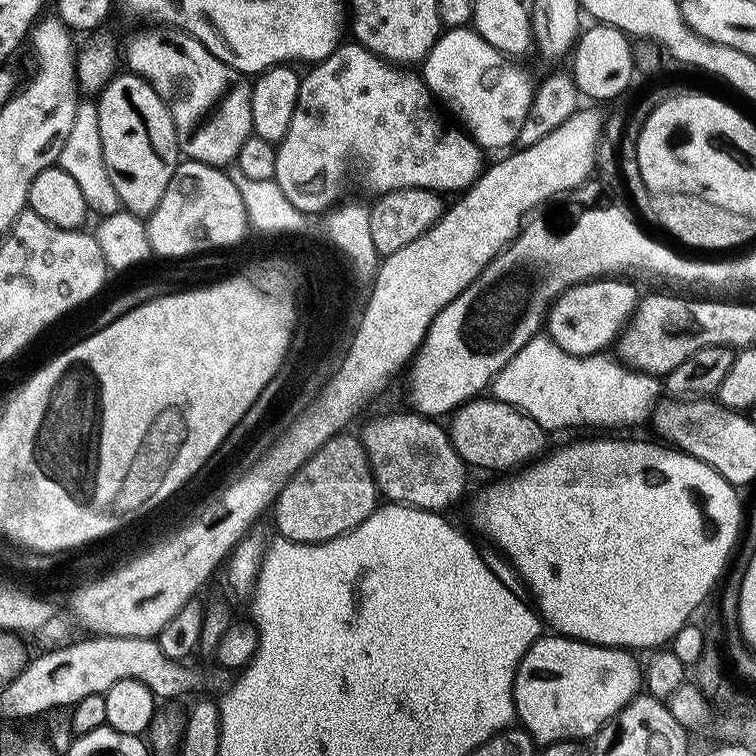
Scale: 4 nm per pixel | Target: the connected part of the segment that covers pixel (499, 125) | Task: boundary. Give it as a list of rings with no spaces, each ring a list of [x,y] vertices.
[[[449,27],[441,31],[440,37],[424,57],[422,75],[432,95],[459,121],[464,131],[480,145],[481,149],[508,147],[511,149],[516,144],[519,130],[530,110],[534,93],[534,81],[532,82],[531,78],[516,64],[519,63],[513,62],[503,52],[490,46],[490,42],[483,40],[471,27]]]

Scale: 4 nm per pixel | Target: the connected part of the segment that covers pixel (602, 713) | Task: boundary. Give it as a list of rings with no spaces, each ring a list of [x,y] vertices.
[[[544,634],[540,639],[536,640],[526,650],[526,654],[522,658],[522,662],[516,671],[514,678],[514,686],[512,687],[512,697],[516,703],[516,720],[521,724],[523,731],[527,732],[532,737],[537,745],[547,746],[549,744],[557,744],[560,740],[574,740],[577,742],[583,741],[583,736],[587,738],[595,737],[596,732],[610,717],[617,716],[625,706],[627,706],[642,688],[642,668],[631,651],[623,648],[603,648],[600,644],[588,644],[585,640],[571,640],[569,636],[561,636],[559,634]]]

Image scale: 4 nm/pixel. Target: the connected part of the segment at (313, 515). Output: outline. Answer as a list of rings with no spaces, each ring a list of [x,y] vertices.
[[[341,434],[330,438],[326,446],[315,452],[308,461],[290,477],[284,489],[280,491],[272,508],[277,532],[283,539],[298,541],[299,544],[317,544],[342,536],[377,508],[380,492],[372,464],[368,461],[368,451],[364,449],[363,439],[359,435]]]

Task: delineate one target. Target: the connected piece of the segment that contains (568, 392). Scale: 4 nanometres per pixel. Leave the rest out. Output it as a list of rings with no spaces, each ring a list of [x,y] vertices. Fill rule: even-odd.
[[[538,334],[496,375],[490,392],[495,399],[520,408],[545,430],[576,428],[579,424],[645,423],[661,399],[661,381],[606,357],[575,356],[547,335]]]

